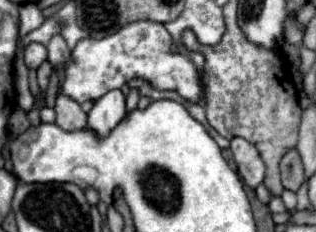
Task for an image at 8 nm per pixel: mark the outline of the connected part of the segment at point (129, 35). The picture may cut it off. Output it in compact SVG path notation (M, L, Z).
M133 21L121 27L117 33L103 39L81 39L71 53L71 63L65 67L63 93L77 103L97 101L113 89L121 89L131 79L143 79L155 89L177 91L189 103L201 103L205 99L203 81L199 69L191 57L171 51L173 37L163 23Z

